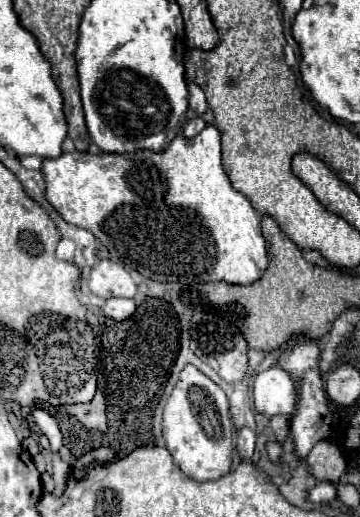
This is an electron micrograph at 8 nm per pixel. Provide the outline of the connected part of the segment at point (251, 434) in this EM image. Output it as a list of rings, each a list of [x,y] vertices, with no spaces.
[[[241,429],[237,431],[237,453],[243,461],[249,461],[253,457],[253,451],[255,451],[255,431],[251,429]]]

